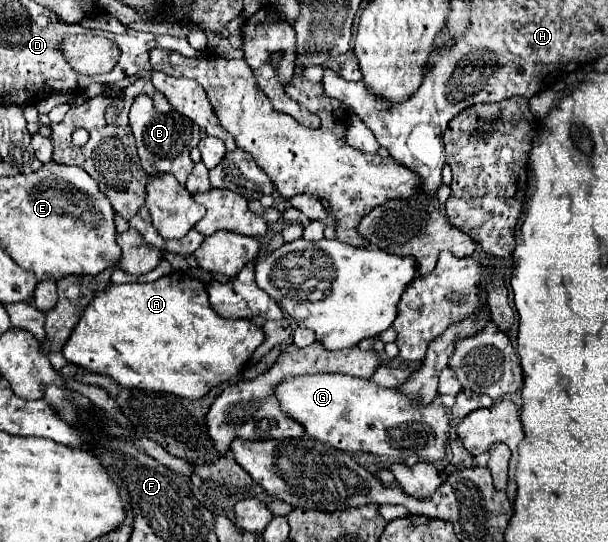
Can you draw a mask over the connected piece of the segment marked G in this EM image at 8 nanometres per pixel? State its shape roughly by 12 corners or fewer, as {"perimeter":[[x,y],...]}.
{"perimeter":[[341,373],[287,377],[275,393],[335,449],[445,459],[437,401]]}

